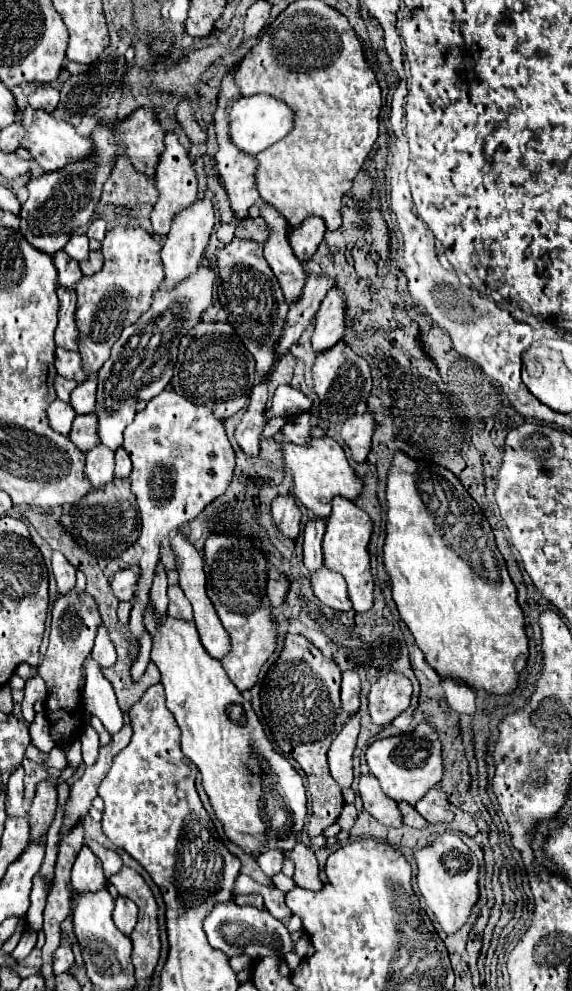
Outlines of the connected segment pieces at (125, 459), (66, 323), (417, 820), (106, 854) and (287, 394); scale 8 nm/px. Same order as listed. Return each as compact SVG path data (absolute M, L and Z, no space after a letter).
M123 448L115 452L115 476L117 478L129 478L131 474L131 460Z
M61 288L59 298L61 308L59 308L59 324L55 330L55 344L65 350L77 350L79 332L75 326L75 292Z
M399 804L399 810L401 810L401 816L403 816L403 822L411 828L425 828L427 826L427 820L421 818L421 814L417 814L417 810L409 804Z
M87 838L85 844L99 856L99 860L101 860L101 864L103 864L103 870L105 870L105 876L107 876L107 878L109 878L111 874L115 874L115 872L121 870L123 862L121 862L121 858L119 858L119 854L117 854L115 850L105 848L105 846L99 846L99 842L95 842L93 838Z
M279 386L275 390L271 406L267 408L267 414L289 418L291 414L295 416L295 414L301 414L309 408L311 408L311 400L303 392L291 388L291 386Z

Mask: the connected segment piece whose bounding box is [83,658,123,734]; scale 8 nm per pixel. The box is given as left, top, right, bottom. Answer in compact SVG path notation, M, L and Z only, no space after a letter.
M91 658L87 662L87 684L83 688L83 706L105 724L109 734L115 734L123 726L121 708L117 704L113 686Z

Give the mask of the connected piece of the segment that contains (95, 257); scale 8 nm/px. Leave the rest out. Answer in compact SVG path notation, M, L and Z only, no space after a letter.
M97 250L97 252L89 252L89 258L85 262L81 262L81 272L87 276L87 274L95 274L99 268L103 268L103 252Z

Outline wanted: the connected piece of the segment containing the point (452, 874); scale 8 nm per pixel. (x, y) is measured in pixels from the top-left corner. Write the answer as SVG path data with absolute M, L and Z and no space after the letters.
M445 832L433 844L415 850L413 856L417 862L417 884L427 908L435 914L437 922L447 934L457 932L465 924L473 904L479 898L479 862L475 854L455 832Z

